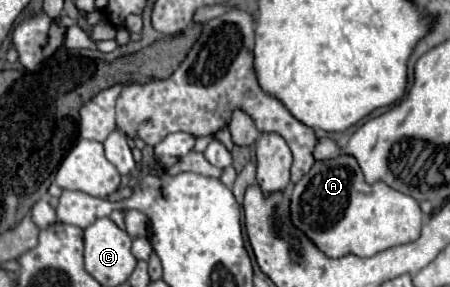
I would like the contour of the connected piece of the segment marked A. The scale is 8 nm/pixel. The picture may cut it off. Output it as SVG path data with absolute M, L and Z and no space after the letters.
M341 154L337 158L317 160L295 184L291 194L291 220L329 258L347 254L365 258L397 244L415 242L421 234L423 212L415 198L385 182L367 184L357 160L349 154Z

